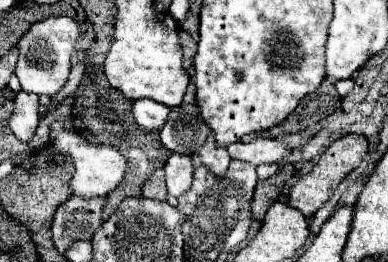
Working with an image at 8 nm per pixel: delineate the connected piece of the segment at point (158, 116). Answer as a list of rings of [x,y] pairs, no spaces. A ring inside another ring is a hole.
[[[137,100],[133,104],[135,120],[143,130],[161,130],[161,126],[167,122],[169,110],[169,106],[161,106],[153,100]]]

